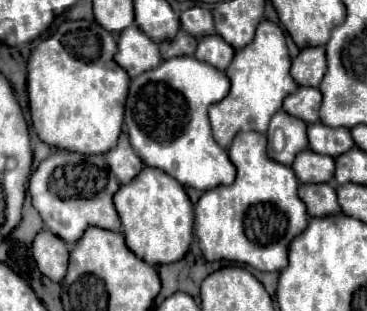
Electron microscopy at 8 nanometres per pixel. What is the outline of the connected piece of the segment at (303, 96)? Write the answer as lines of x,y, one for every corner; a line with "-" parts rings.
299,87
293,95
285,97
283,111
305,121
317,123
319,121
319,105
321,105
321,91
315,87

